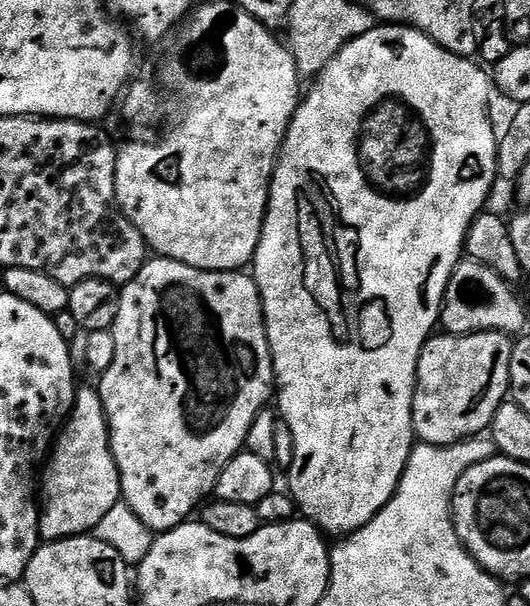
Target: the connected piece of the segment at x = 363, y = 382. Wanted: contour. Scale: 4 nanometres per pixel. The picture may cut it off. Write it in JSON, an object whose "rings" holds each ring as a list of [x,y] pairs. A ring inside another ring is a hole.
{"rings":[[[398,23],[376,24],[374,29],[365,31],[365,35],[355,37],[345,47],[341,47],[341,51],[337,56],[319,72],[318,77],[314,78],[312,85],[315,86],[313,86],[308,93],[306,90],[305,96],[299,102],[299,110],[295,112],[295,118],[291,120],[287,138],[283,141],[283,150],[279,152],[279,162],[275,165],[275,174],[271,177],[271,198],[267,204],[267,214],[265,215],[265,223],[261,231],[261,243],[257,243],[257,251],[255,252],[255,260],[253,262],[253,276],[259,288],[261,299],[263,300],[263,322],[267,324],[267,338],[269,339],[271,358],[273,359],[273,367],[275,368],[277,401],[279,397],[277,413],[281,420],[287,424],[289,431],[293,431],[295,450],[293,451],[293,463],[290,465],[288,472],[291,474],[288,475],[287,481],[291,484],[291,497],[295,500],[296,507],[303,512],[300,514],[302,514],[306,520],[319,526],[324,534],[330,535],[332,538],[335,536],[335,539],[342,538],[349,533],[355,533],[361,527],[365,527],[365,523],[373,520],[381,511],[381,507],[385,507],[385,503],[389,503],[389,499],[393,499],[393,495],[401,483],[401,475],[409,463],[411,450],[414,449],[417,444],[415,428],[413,427],[413,395],[415,394],[415,380],[417,379],[419,356],[425,347],[425,343],[432,334],[436,332],[437,326],[440,324],[441,314],[443,312],[443,296],[445,295],[447,284],[453,275],[453,271],[464,256],[469,227],[473,224],[476,217],[484,212],[486,205],[483,204],[486,203],[487,196],[490,195],[491,188],[494,187],[495,181],[497,182],[499,137],[497,136],[497,129],[495,133],[494,123],[491,122],[491,93],[493,94],[493,81],[489,76],[488,70],[486,73],[481,66],[474,65],[473,62],[474,60],[466,57],[458,57],[456,53],[451,53],[449,50],[441,48],[433,38],[427,36],[426,33],[422,33],[420,29],[412,29],[410,25],[400,25]]]}

